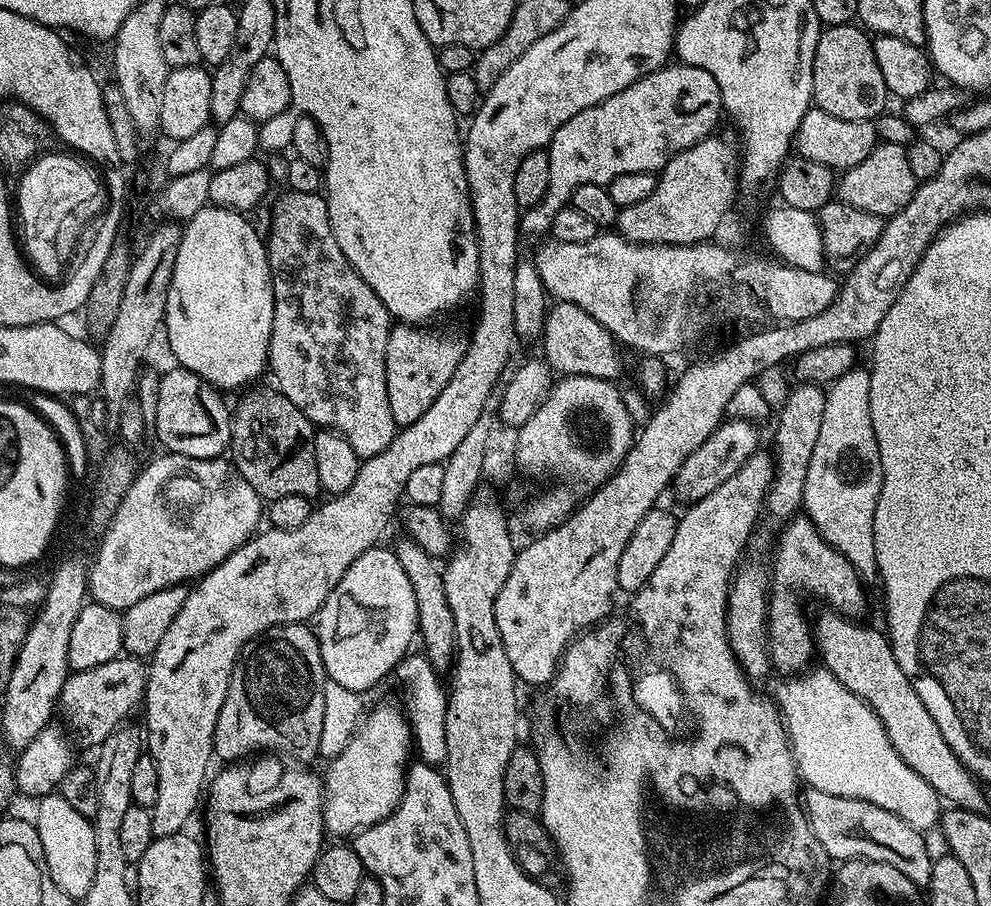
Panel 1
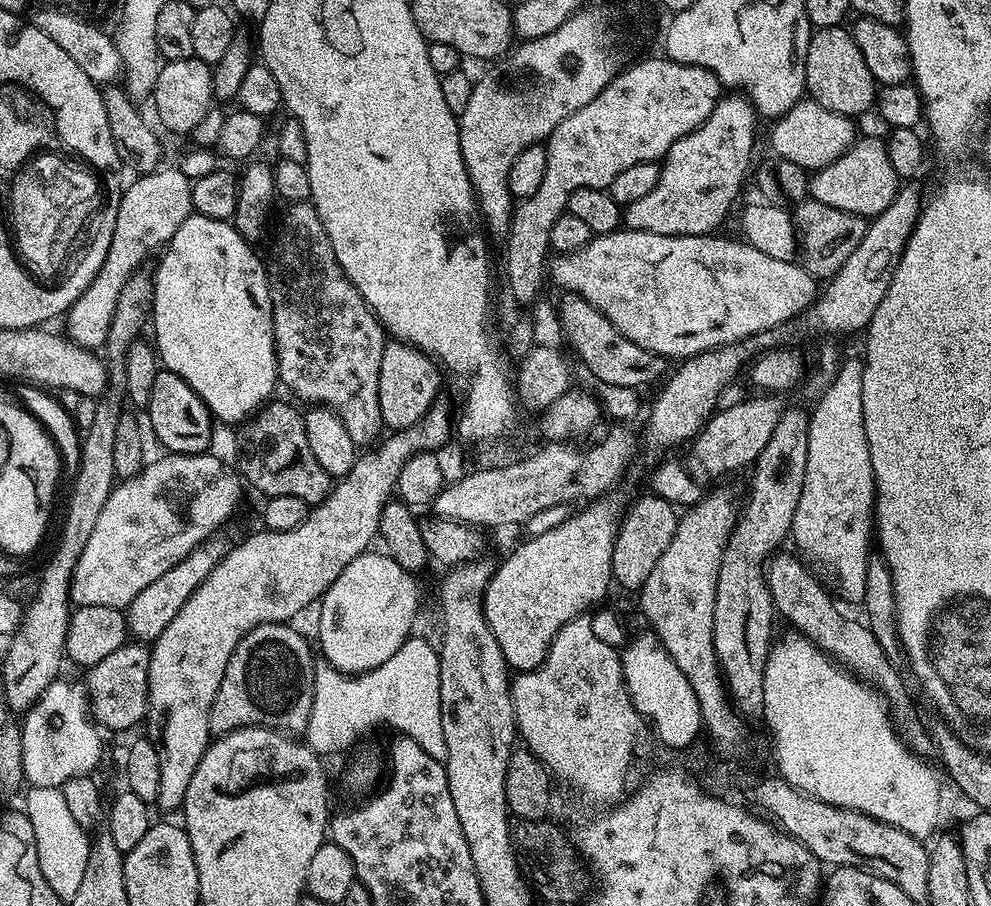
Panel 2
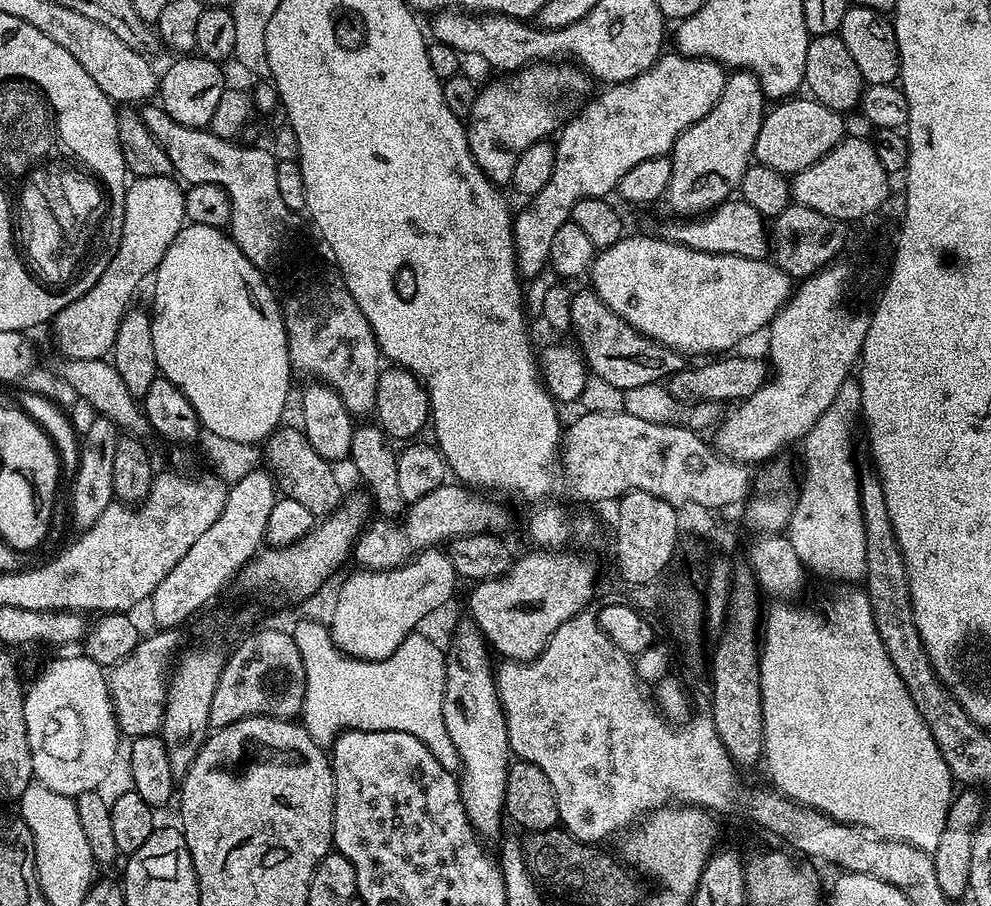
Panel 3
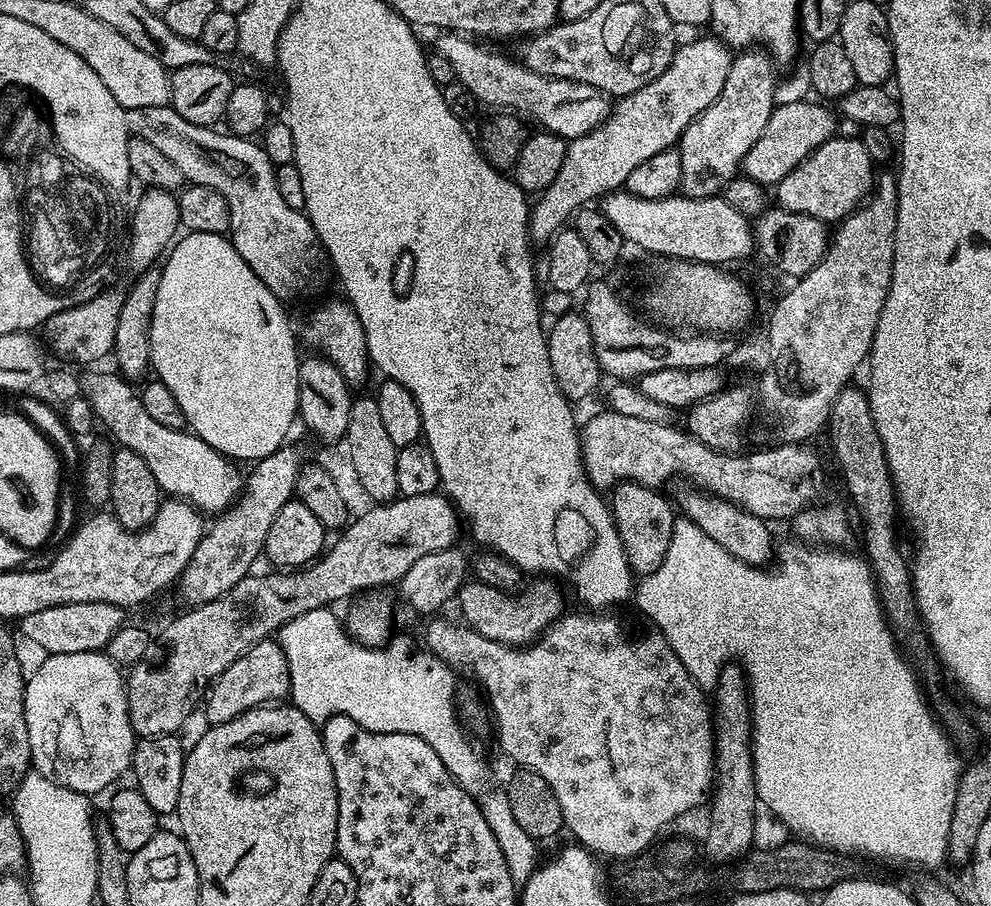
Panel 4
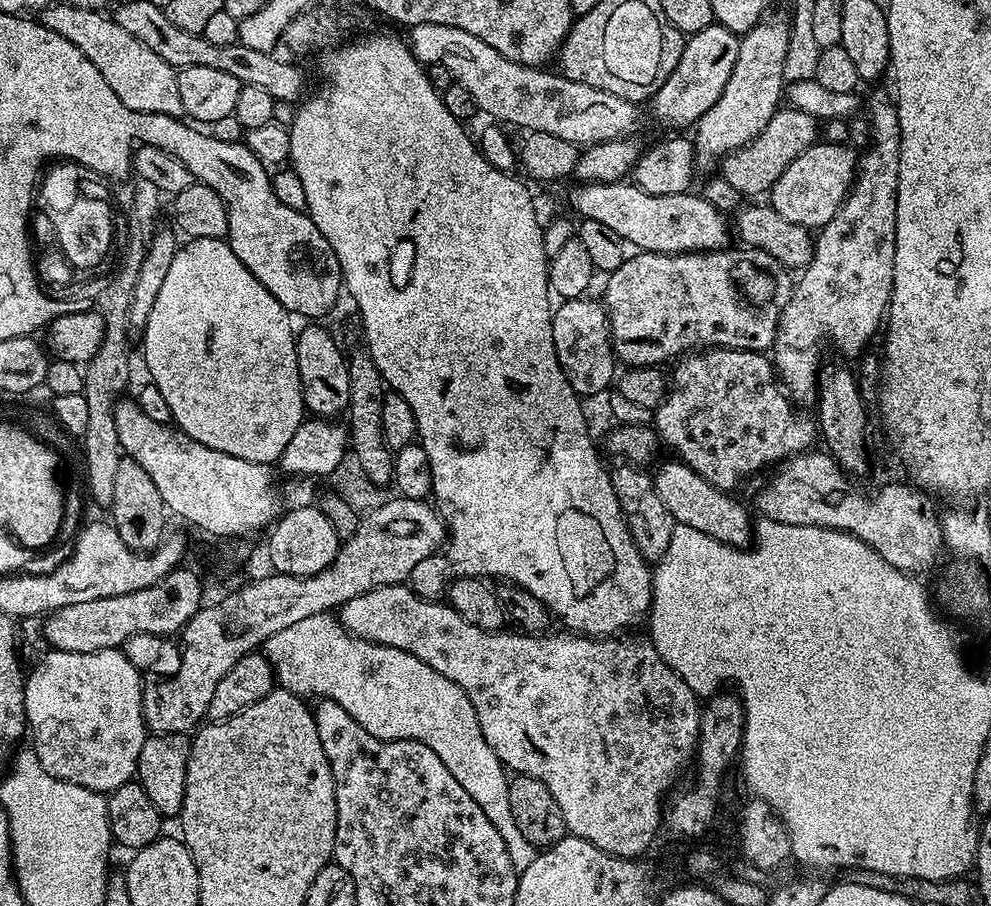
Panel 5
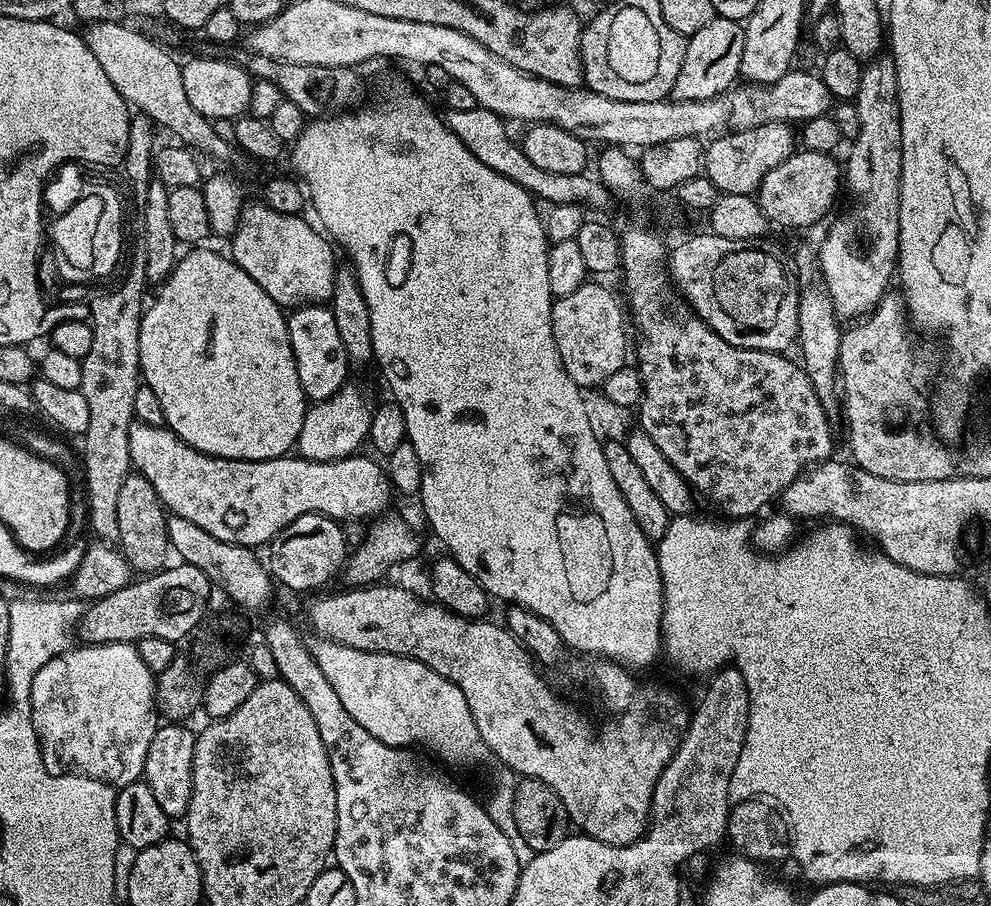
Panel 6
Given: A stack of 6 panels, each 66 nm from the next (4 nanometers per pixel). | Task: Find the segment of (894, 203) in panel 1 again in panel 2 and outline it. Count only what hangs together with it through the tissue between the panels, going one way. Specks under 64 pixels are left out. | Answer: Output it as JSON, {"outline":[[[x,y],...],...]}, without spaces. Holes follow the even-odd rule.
{"outline":[[[870,137],[857,139],[838,162],[830,162],[830,166],[813,171],[810,176],[811,199],[865,218],[882,214],[894,202],[901,187],[902,181],[890,164],[885,141]]]}

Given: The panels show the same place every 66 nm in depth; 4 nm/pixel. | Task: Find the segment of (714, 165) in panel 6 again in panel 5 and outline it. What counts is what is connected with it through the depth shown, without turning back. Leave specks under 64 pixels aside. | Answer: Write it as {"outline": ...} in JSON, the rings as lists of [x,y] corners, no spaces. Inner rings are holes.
{"outline":[[[791,106],[781,107],[766,122],[766,130],[762,130],[746,146],[731,152],[728,157],[719,165],[719,175],[726,177],[730,186],[740,192],[744,198],[760,198],[763,194],[771,193],[774,182],[782,178],[782,170],[798,158],[811,144],[818,140],[818,122],[810,114]]]}

